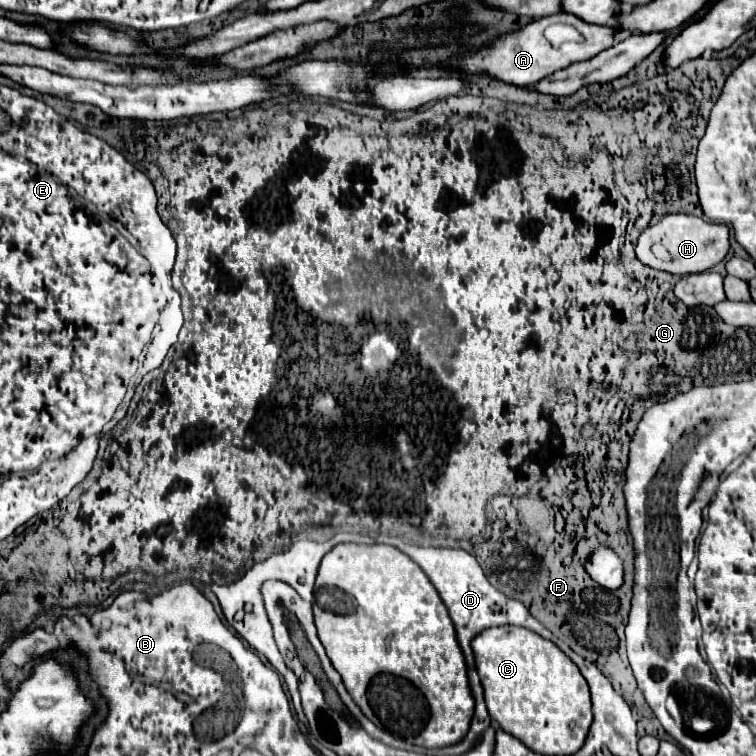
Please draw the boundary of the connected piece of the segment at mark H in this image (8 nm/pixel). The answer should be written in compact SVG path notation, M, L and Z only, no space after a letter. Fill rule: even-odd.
M699 217L697 223L657 223L645 229L645 235L639 237L635 251L637 257L653 269L675 275L699 273L725 259L729 251L729 229L725 223L701 223Z

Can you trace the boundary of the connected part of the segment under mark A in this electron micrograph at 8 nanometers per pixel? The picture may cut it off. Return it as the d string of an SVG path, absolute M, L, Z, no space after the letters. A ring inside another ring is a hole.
M557 13L557 15L549 15L549 17L541 17L535 19L533 23L525 25L521 31L517 33L509 33L509 35L501 35L499 39L493 41L493 45L489 49L481 49L475 55L467 55L461 65L459 61L453 57L451 63L453 67L461 67L467 73L489 73L505 83L513 83L513 85L533 85L541 79L545 79L545 75L553 75L553 71L565 69L577 61L585 61L585 59L593 59L593 55L599 55L601 51L609 49L615 45L615 39L619 33L619 27L609 27L609 25L593 25L593 23L585 23L583 19L569 15L569 13ZM551 23L571 23L579 29L579 33L585 37L583 43L567 43L561 47L553 47L547 37L543 35L545 27Z

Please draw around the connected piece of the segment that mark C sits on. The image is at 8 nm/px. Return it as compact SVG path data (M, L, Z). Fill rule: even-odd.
M505 625L477 635L471 643L491 719L543 755L577 753L593 723L589 687L577 665L553 643L529 629Z

